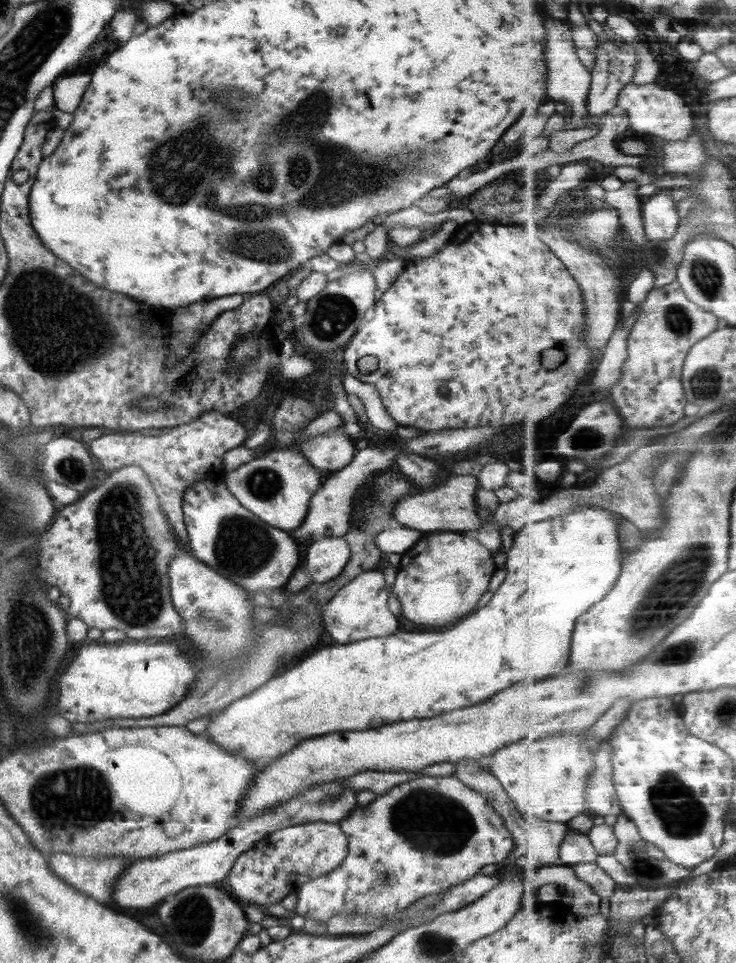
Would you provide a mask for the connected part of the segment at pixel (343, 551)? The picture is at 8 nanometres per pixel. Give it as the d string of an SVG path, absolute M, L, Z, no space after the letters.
M329 536L314 540L306 556L306 568L315 585L338 577L348 563L351 551L345 537Z

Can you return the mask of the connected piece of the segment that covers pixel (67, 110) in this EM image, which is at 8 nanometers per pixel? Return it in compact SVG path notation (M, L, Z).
M82 72L72 75L61 75L55 80L52 85L53 98L59 115L72 116L76 107L80 105L90 80L90 74Z

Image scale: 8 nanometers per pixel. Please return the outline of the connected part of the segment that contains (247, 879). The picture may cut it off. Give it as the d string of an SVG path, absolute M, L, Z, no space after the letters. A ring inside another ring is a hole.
M323 821L308 822L276 830L258 840L250 850L238 855L228 871L226 882L239 900L262 909L282 902L286 893L297 891L310 879L329 873L348 854L348 837L338 824Z

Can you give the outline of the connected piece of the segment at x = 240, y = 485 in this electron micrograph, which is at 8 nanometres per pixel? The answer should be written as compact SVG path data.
M294 443L290 449L273 450L267 456L255 458L225 473L224 483L234 498L260 520L282 530L298 528L306 514L310 498L320 488L320 476L316 468L300 454Z

